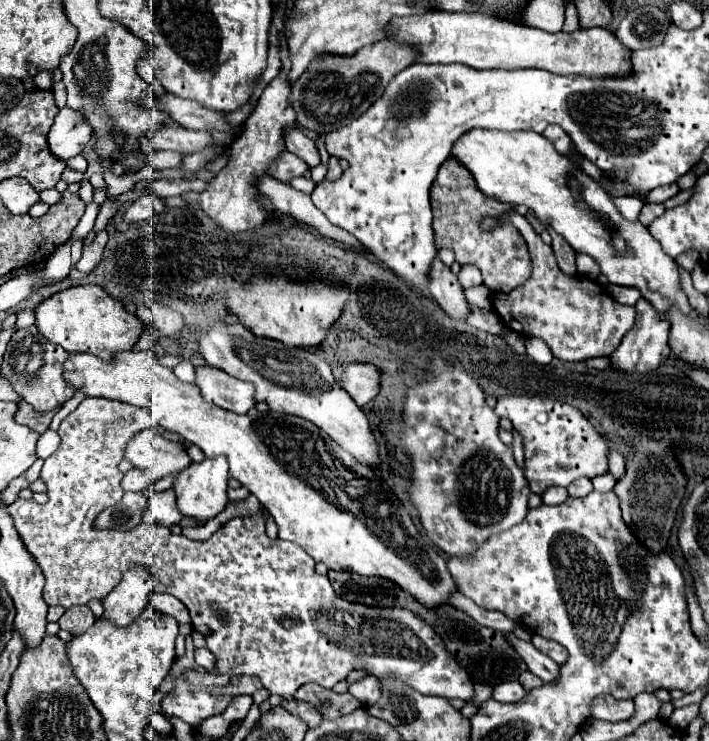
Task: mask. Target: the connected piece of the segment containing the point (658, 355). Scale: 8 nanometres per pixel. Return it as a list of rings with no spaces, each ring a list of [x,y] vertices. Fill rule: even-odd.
[[[644,299],[636,303],[636,323],[624,335],[620,347],[608,357],[610,359],[610,369],[612,371],[630,371],[630,373],[650,373],[656,371],[670,355],[668,347],[668,333],[670,333],[670,323],[662,319],[658,311],[652,309],[652,305]]]

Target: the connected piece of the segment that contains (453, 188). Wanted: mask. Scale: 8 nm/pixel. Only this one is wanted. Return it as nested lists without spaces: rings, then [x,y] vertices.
[[[448,157],[438,171],[438,177],[430,189],[430,199],[432,199],[432,213],[434,213],[434,243],[436,249],[452,249],[456,255],[456,261],[460,265],[476,265],[482,271],[484,285],[498,293],[498,291],[512,291],[520,287],[522,283],[528,281],[532,273],[526,241],[514,229],[510,223],[498,223],[492,231],[484,231],[480,225],[486,217],[498,217],[508,211],[512,211],[512,205],[508,203],[498,203],[482,191],[478,191],[478,185],[474,183],[474,177],[458,159]]]

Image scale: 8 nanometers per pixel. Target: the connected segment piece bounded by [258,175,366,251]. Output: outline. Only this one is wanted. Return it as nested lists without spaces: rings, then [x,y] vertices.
[[[266,175],[266,179],[262,179],[262,183],[258,183],[258,189],[262,191],[262,197],[270,199],[270,203],[274,205],[276,211],[290,215],[298,223],[304,223],[304,225],[320,231],[320,235],[324,235],[324,237],[330,237],[334,241],[346,243],[348,247],[366,251],[366,247],[362,247],[362,243],[358,243],[358,239],[354,239],[354,235],[350,235],[348,231],[342,231],[342,227],[338,227],[338,225],[332,225],[326,219],[326,215],[322,215],[322,211],[318,211],[314,207],[310,195],[296,191],[294,187],[290,187],[286,183],[278,183],[276,179],[272,179],[268,175]]]

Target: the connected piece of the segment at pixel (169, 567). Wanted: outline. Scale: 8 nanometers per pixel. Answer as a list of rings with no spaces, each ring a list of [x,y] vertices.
[[[86,397],[76,411],[60,423],[60,447],[44,463],[42,479],[48,485],[48,503],[38,505],[32,498],[18,498],[8,505],[8,513],[14,519],[24,547],[46,577],[44,601],[48,605],[70,609],[86,605],[90,599],[104,599],[122,581],[122,575],[128,569],[144,565],[150,569],[156,593],[170,593],[188,607],[192,627],[204,635],[206,649],[214,655],[214,669],[220,675],[254,675],[262,679],[262,685],[272,695],[284,697],[294,695],[296,689],[306,683],[318,683],[330,689],[338,681],[346,679],[350,671],[362,669],[376,677],[394,673],[424,695],[464,701],[474,697],[470,675],[458,667],[458,661],[450,655],[450,651],[446,651],[446,645],[438,639],[432,627],[426,627],[418,615],[406,609],[362,607],[360,603],[346,603],[342,597],[334,595],[328,577],[314,571],[316,563],[302,547],[290,541],[270,539],[266,535],[264,507],[260,507],[256,515],[230,519],[208,541],[192,541],[184,535],[150,535],[146,523],[130,531],[94,529],[96,515],[108,505],[118,503],[124,495],[120,487],[122,473],[118,463],[124,459],[128,441],[142,429],[150,427],[154,427],[154,419],[142,407],[104,397]]]

